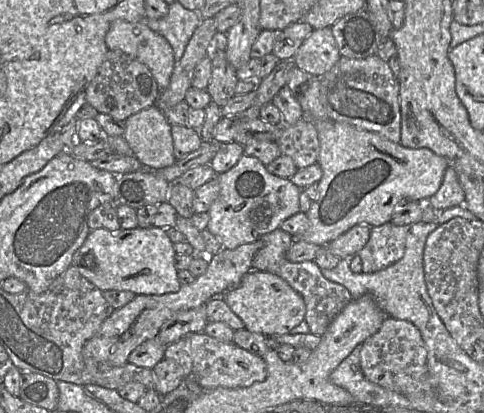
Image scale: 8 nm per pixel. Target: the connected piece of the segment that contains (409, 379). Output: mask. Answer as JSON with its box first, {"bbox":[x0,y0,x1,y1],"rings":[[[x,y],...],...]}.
{"bbox":[361,317,430,397],"rings":[[[387,317],[380,329],[361,344],[361,370],[370,382],[407,397],[421,397],[430,389],[427,350],[412,323]]]}

